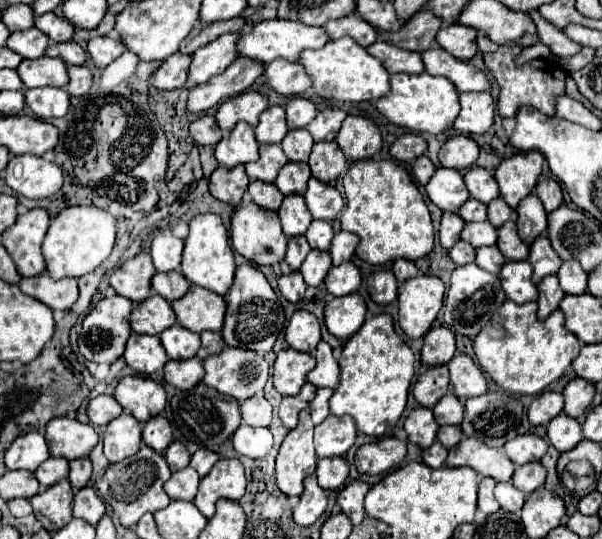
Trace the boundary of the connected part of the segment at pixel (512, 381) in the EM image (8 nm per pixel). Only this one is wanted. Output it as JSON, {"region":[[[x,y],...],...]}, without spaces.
{"region":[[[506,301],[474,341],[474,353],[482,371],[488,373],[504,391],[516,395],[542,393],[550,383],[564,375],[580,349],[582,343],[564,327],[564,313],[560,309],[556,309],[546,321],[540,321],[536,317],[536,303],[518,305],[514,301]]]}

